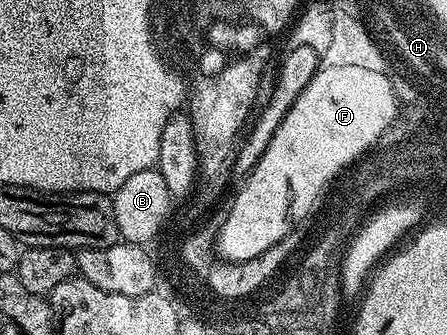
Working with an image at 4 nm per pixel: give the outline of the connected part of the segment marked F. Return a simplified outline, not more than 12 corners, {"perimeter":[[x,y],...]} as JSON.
{"perimeter":[[373,68],[317,70],[215,244],[255,259],[393,117]]}

